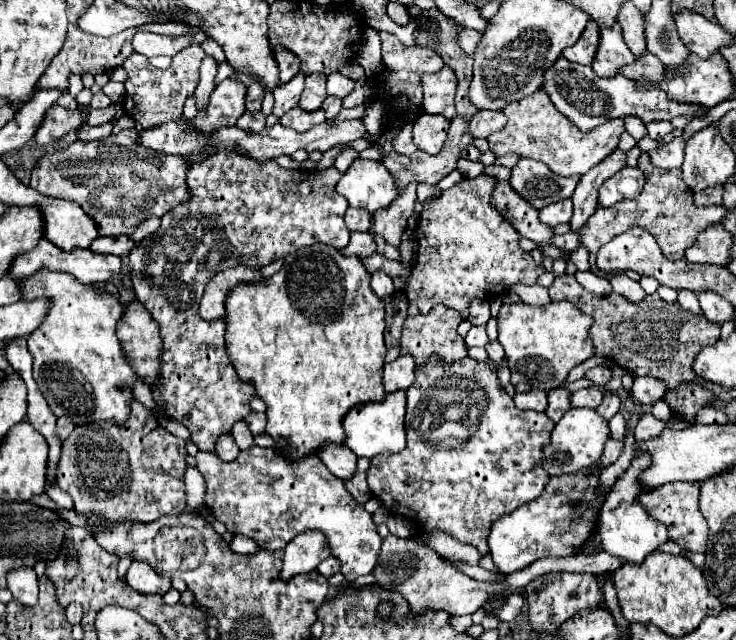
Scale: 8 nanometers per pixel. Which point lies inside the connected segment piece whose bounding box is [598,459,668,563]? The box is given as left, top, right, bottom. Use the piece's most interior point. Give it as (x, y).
(627, 532)

